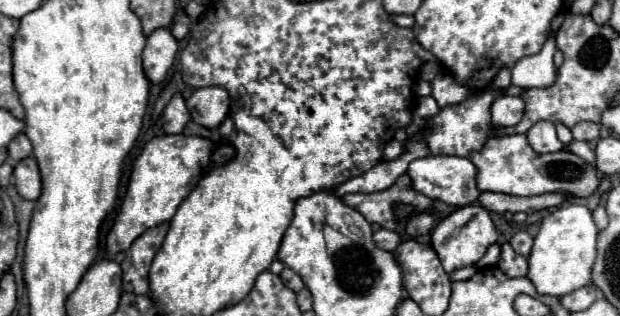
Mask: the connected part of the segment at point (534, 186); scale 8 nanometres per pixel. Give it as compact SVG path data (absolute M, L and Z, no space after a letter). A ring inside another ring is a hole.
M494 128L488 134L488 142L480 152L472 152L468 156L478 168L478 188L482 192L504 192L514 196L536 196L548 192L564 192L572 198L588 198L600 186L600 172L596 166L580 160L580 156L572 152L552 152L552 154L536 154L524 134L516 136L494 136Z

